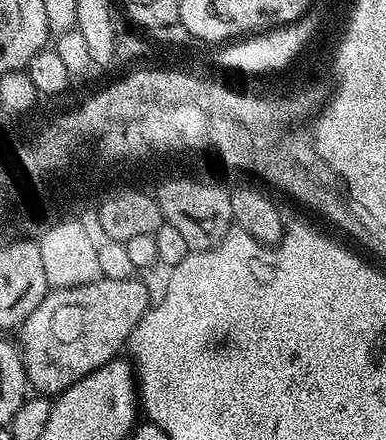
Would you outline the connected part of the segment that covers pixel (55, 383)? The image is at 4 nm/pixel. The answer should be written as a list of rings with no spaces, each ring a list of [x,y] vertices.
[[[101,276],[96,281],[72,287],[51,288],[45,299],[24,319],[17,330],[16,340],[22,350],[22,362],[26,368],[26,379],[31,390],[42,395],[57,395],[64,392],[72,383],[84,379],[92,371],[104,367],[123,352],[130,334],[142,322],[147,309],[151,308],[150,289],[137,276],[128,279],[108,279]]]

